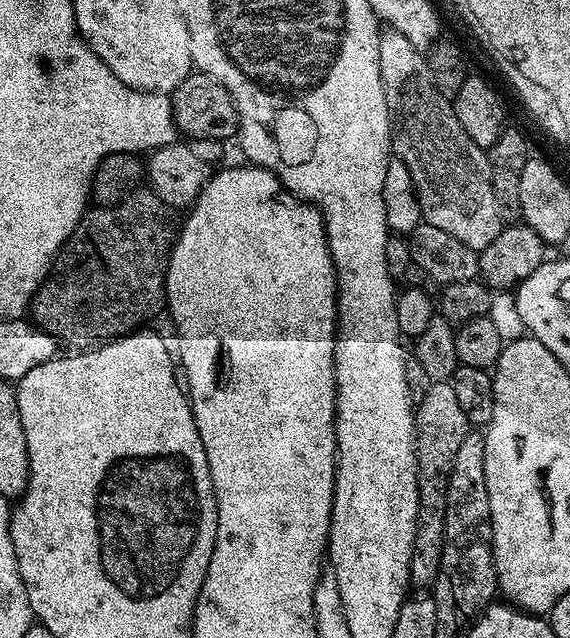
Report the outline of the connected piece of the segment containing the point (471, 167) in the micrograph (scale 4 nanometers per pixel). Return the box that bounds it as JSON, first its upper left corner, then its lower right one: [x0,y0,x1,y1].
[379,31,503,251]

